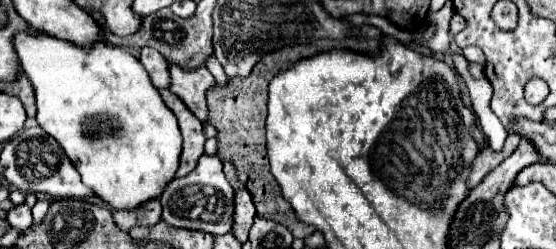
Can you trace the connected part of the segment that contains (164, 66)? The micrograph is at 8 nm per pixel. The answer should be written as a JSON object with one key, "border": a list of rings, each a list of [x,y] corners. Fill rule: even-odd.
{"border":[[[142,48],[140,62],[148,70],[148,74],[152,78],[152,84],[156,88],[170,88],[170,70],[168,70],[170,66],[168,66],[168,62],[164,60],[164,56],[158,50]]]}

